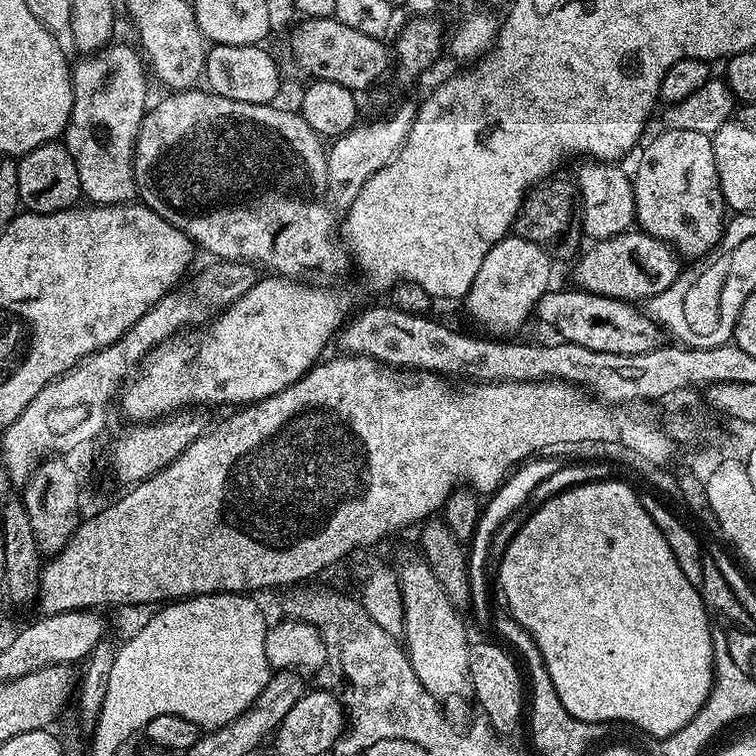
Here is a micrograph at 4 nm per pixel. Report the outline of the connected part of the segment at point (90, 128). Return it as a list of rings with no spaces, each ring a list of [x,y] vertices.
[[[109,43],[99,52],[85,55],[77,64],[75,61],[72,68],[72,113],[66,129],[66,147],[74,158],[74,166],[78,166],[78,182],[83,199],[92,204],[126,204],[137,195],[134,174],[136,139],[144,121],[144,113],[150,107],[149,73],[141,53],[135,47],[127,48],[124,44],[116,43]]]

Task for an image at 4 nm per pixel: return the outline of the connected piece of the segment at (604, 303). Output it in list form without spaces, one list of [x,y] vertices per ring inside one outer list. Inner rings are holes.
[[[569,286],[565,292],[549,290],[546,294],[542,294],[542,298],[536,304],[535,315],[540,316],[542,323],[557,328],[560,331],[559,339],[561,341],[586,346],[586,350],[598,350],[602,354],[646,354],[665,343],[666,333],[656,321],[650,319],[647,311],[640,309],[639,312],[636,308],[639,307],[632,302],[606,298]]]

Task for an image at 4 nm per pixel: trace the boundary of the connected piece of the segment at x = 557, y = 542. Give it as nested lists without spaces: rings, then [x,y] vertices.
[[[618,479],[598,480],[591,484],[568,488],[536,509],[509,542],[504,554],[499,557],[500,588],[504,591],[505,602],[508,603],[507,611],[537,643],[538,650],[545,659],[554,690],[557,691],[565,710],[574,718],[588,720],[590,723],[621,720],[624,724],[633,724],[634,727],[649,732],[649,737],[663,738],[682,730],[682,726],[686,726],[686,722],[690,722],[690,718],[694,718],[694,714],[702,710],[702,706],[708,701],[708,695],[712,693],[714,669],[710,613],[701,589],[691,585],[682,574],[682,570],[678,568],[678,562],[675,561],[674,554],[666,544],[662,532],[654,524],[650,514],[643,509],[638,492]]]

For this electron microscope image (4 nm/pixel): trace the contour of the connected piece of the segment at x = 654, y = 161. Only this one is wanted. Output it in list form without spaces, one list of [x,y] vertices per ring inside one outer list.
[[[668,128],[661,136],[654,137],[646,144],[643,145],[644,153],[636,164],[636,176],[634,172],[631,177],[636,203],[635,223],[639,231],[658,238],[664,244],[671,244],[681,257],[699,258],[707,255],[719,243],[726,223],[726,205],[718,182],[712,138],[706,134],[698,134],[698,130]]]

